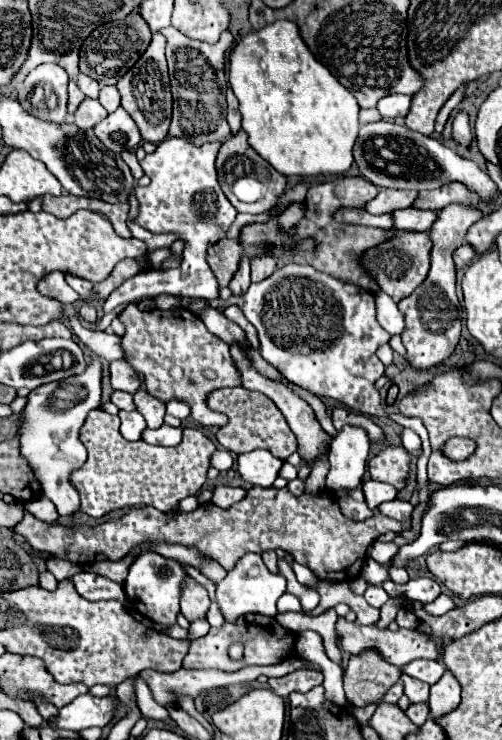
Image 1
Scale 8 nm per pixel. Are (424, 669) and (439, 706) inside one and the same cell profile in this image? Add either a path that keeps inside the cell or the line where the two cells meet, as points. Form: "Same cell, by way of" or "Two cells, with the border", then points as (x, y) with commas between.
Two cells, with the border (430, 685), (433, 685), (435, 684), (435, 682), (438, 682), (441, 679), (441, 676), (445, 673), (446, 669)

